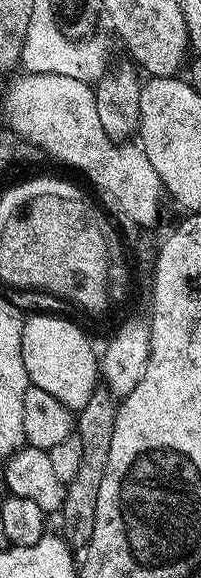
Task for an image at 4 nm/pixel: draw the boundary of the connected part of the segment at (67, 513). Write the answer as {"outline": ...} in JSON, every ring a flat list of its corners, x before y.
{"outline":[[99,385,95,393,91,393,91,401,87,401,87,405,83,405,83,409,75,415,75,433,79,441,83,441,83,458,73,480,65,484,65,496,59,512,60,534,64,542,73,549,85,548,95,529,95,505,99,501,99,484,103,481,103,472,107,469,107,457,111,450,111,436,115,433,118,406,118,396,113,395,108,387]]}

